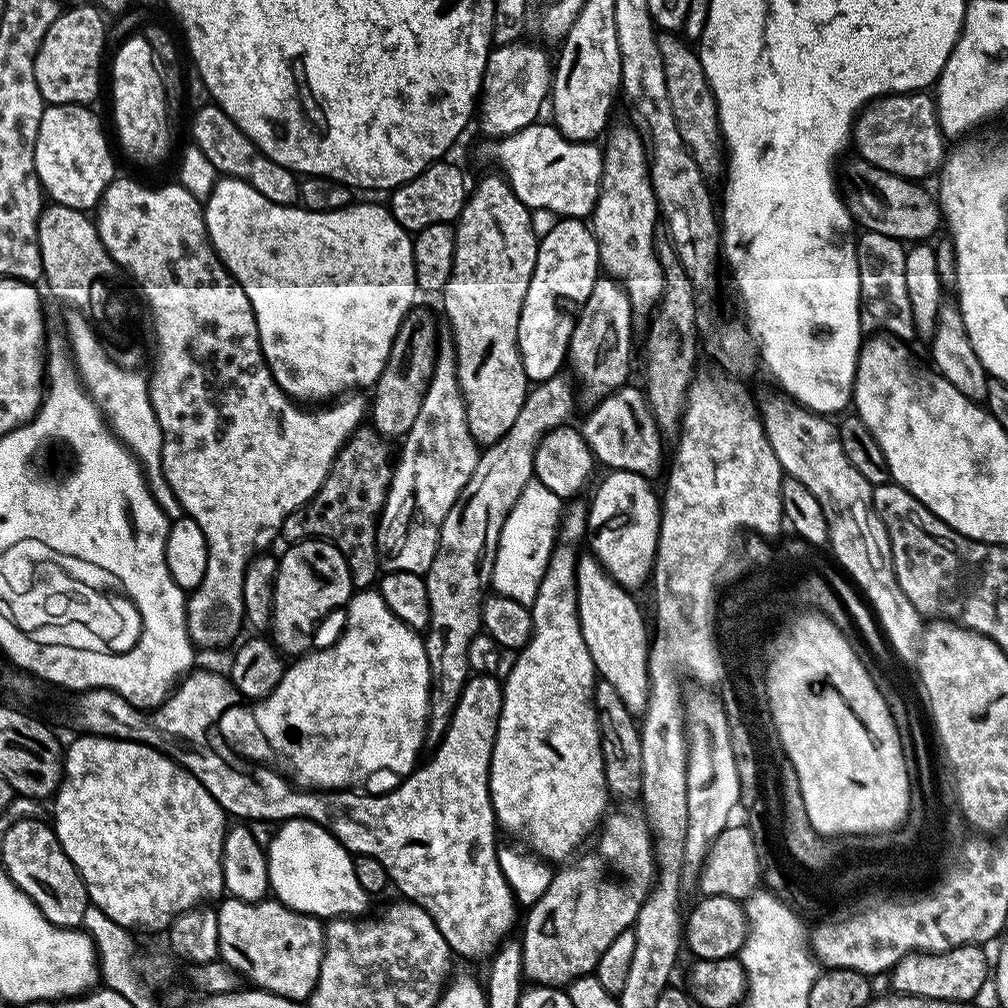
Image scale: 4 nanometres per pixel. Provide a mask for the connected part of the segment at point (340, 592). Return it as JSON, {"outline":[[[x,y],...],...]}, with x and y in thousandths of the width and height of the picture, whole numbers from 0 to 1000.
{"outline":[[[295,536],[287,539],[285,543],[282,553],[280,551],[277,553],[274,562],[274,578],[270,581],[270,617],[268,626],[271,627],[269,627],[271,632],[302,631],[305,627],[312,626],[313,618],[320,611],[327,610],[332,603],[339,602],[338,604],[340,604],[351,591],[347,562],[343,558],[341,551],[330,540],[324,540],[322,536]]]}

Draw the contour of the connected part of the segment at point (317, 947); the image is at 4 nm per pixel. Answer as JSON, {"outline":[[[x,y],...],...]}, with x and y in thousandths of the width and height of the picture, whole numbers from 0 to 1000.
{"outline":[[[222,891],[217,894],[214,906],[216,907],[217,951],[228,957],[249,979],[259,980],[262,984],[271,984],[280,990],[305,993],[315,974],[315,966],[321,949],[322,918],[318,910],[293,905],[273,891],[256,895],[240,895]]]}

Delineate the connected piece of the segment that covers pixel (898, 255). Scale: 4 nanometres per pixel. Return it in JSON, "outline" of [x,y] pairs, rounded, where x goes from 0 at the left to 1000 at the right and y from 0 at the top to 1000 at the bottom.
{"outline":[[[854,229],[849,239],[849,255],[853,281],[854,330],[888,333],[898,339],[908,338],[907,308],[903,308],[903,291],[899,288],[898,243],[879,232]]]}

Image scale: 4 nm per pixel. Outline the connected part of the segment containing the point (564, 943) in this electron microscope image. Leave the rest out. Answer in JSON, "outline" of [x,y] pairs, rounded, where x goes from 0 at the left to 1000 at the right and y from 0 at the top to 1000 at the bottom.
{"outline":[[[604,805],[594,818],[595,830],[592,831],[591,838],[584,845],[576,844],[570,851],[553,860],[538,891],[523,902],[524,910],[521,913],[519,910],[518,913],[520,931],[518,930],[517,954],[519,967],[529,977],[563,978],[568,972],[588,967],[609,933],[630,918],[633,903],[637,903],[641,891],[647,886],[647,879],[653,868],[647,823],[642,813],[632,806]]]}

